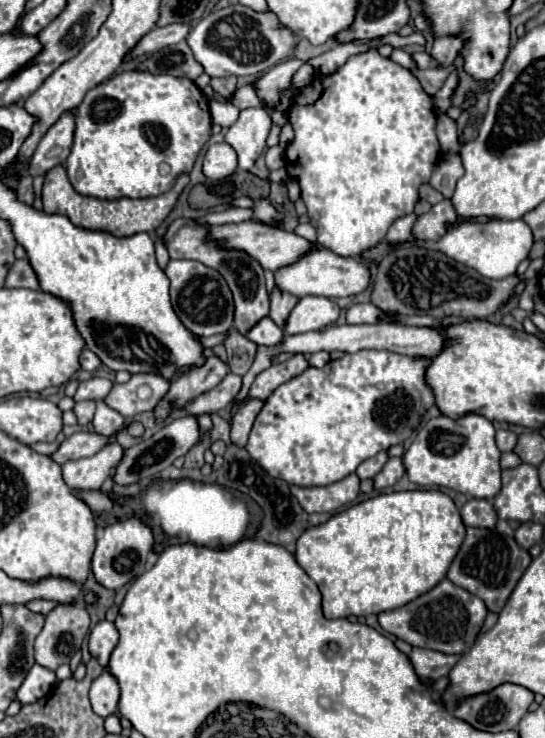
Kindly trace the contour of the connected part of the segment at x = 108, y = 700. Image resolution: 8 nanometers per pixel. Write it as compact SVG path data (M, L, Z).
M104 670L104 674L100 674L100 678L96 678L90 686L92 710L102 718L116 714L118 712L118 698L120 698L118 680L108 670Z

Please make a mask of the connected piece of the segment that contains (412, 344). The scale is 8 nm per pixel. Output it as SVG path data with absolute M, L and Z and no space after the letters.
M362 324L362 326L330 326L326 330L318 330L318 332L304 332L304 334L294 334L294 336L286 336L282 338L280 344L276 346L258 346L256 350L256 358L254 364L250 366L250 370L244 374L242 380L242 390L232 406L232 414L240 408L240 402L246 398L250 384L254 382L254 378L266 370L268 366L272 366L274 358L278 354L314 354L320 350L326 352L358 352L358 350L366 350L366 348L374 348L374 350L388 350L388 352L396 352L396 354L404 354L404 356L426 356L432 358L440 352L440 348L444 346L444 338L440 336L440 332L432 330L432 328L410 328L410 326L400 326L400 324Z

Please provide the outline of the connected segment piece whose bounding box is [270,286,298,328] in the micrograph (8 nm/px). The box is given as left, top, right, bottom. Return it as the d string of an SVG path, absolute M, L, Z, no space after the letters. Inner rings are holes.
M276 286L272 290L272 296L270 296L270 318L282 328L288 314L292 312L292 308L296 306L298 298L288 294L288 292L280 292Z

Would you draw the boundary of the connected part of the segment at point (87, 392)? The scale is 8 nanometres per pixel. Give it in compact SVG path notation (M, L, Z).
M90 378L86 382L80 382L74 400L76 402L80 402L80 400L94 400L94 402L102 400L102 398L108 396L112 386L114 384L110 380L106 380L106 378Z

